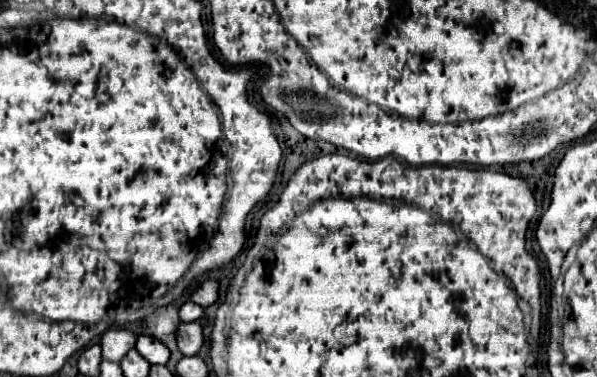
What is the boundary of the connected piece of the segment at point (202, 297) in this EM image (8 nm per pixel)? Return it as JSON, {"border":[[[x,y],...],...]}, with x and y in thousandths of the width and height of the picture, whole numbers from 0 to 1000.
{"border":[[[345,743],[338,748],[325,775],[322,775],[322,796],[335,812],[355,812],[365,796],[365,753],[358,743]]]}

